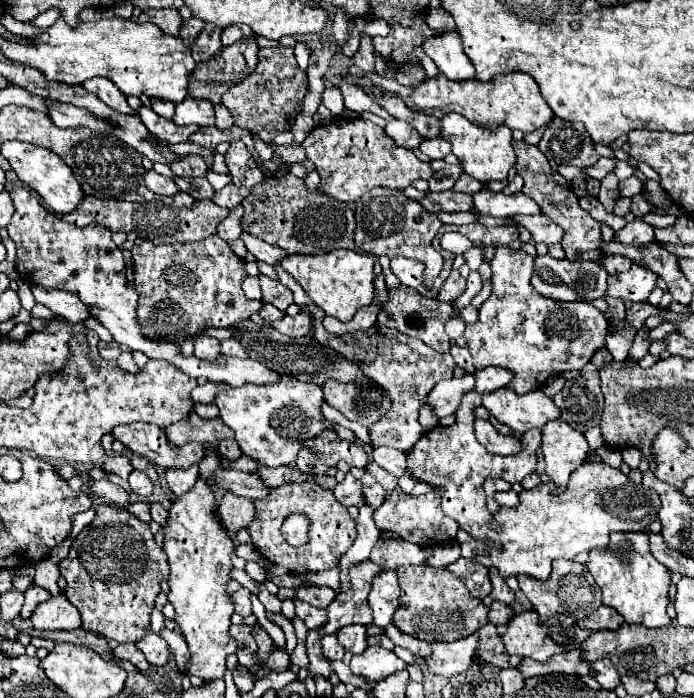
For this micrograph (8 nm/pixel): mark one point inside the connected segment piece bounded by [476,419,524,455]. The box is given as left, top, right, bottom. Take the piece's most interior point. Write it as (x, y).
(495, 442)

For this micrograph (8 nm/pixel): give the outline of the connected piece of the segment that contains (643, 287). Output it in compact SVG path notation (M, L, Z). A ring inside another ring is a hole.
M632 265L630 271L610 277L606 295L628 301L646 301L650 293L656 289L658 285L656 281L658 281L658 273L640 265Z

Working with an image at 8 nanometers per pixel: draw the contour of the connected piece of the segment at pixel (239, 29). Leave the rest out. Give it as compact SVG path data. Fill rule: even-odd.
M230 25L222 31L222 45L230 47L244 37L252 37L252 29L248 25Z

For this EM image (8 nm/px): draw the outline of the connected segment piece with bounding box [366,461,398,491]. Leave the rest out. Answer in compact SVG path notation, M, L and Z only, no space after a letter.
M374 461L372 463L368 463L368 467L366 467L366 471L386 489L386 491L394 491L396 489L396 485L398 485L398 479L394 477L394 475L390 475L386 469L382 469L382 467L378 467Z

